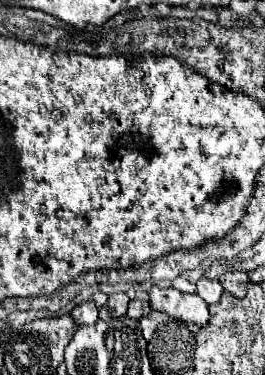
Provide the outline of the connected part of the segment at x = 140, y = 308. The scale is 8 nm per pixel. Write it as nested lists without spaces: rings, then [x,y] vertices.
[[[130,300],[126,316],[130,316],[130,318],[138,320],[138,318],[146,316],[148,312],[150,312],[150,304],[148,304],[148,302],[142,302],[142,300]]]

